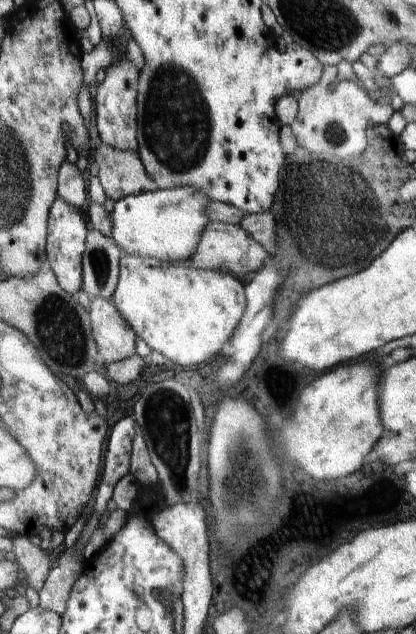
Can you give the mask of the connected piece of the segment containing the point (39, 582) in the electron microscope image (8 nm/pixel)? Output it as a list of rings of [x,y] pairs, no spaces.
[[[28,536],[12,538],[15,560],[24,572],[26,584],[39,592],[50,572],[50,555],[40,545],[34,545]]]

